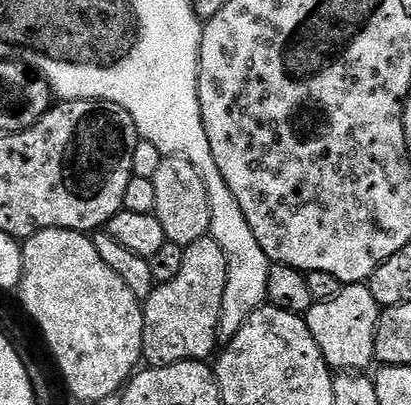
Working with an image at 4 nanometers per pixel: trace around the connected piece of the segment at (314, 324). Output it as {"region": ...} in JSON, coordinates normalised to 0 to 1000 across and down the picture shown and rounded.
{"region":[[[895,699],[837,704],[830,721],[788,738],[764,746],[749,770],[740,773],[737,788],[793,901],[810,914],[893,906],[912,884],[908,825],[922,778],[917,738],[903,726]]]}

